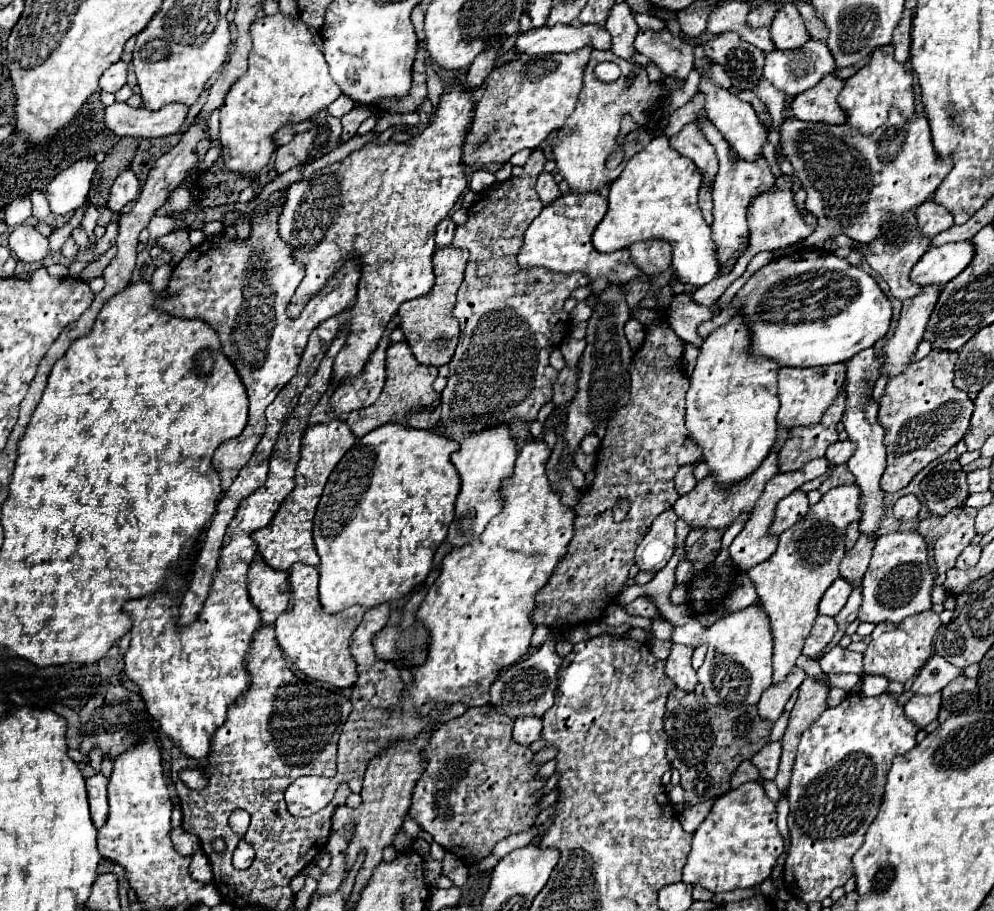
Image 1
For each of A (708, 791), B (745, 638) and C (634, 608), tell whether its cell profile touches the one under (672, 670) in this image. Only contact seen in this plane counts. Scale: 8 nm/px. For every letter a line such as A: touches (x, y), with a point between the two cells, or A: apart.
A: touches (683, 689)
B: touches (684, 644)
C: apart

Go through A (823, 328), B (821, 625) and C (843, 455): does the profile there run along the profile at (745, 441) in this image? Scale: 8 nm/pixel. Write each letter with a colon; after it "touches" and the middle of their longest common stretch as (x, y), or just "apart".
A: touches (750, 341)
B: apart
C: apart

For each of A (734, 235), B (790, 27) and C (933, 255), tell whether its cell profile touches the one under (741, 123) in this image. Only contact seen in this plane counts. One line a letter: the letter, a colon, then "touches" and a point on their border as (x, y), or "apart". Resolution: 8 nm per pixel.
A: touches (721, 134)
B: apart
C: apart

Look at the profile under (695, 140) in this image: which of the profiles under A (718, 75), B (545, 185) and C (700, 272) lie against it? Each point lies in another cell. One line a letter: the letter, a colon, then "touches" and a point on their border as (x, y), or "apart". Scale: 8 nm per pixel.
A: apart
B: apart
C: touches (686, 157)

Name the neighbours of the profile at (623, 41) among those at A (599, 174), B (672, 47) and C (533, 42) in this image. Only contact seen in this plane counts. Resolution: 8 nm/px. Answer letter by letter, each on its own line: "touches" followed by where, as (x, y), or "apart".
A: touches (622, 58)
B: touches (634, 40)
C: touches (609, 33)

